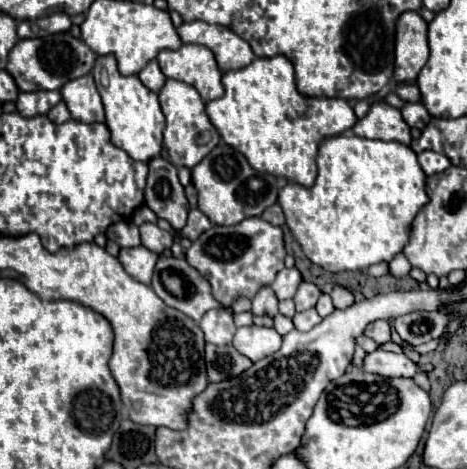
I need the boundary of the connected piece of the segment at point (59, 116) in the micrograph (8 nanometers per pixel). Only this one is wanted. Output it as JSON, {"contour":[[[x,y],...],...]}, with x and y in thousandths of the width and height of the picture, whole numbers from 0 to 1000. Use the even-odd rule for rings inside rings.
{"contour":[[[126,217],[118,230],[109,230],[109,239],[101,243],[101,252],[105,252],[113,264],[135,264],[135,260],[143,260],[143,256],[152,252],[152,243],[148,243],[143,226],[139,226],[135,217]]]}

